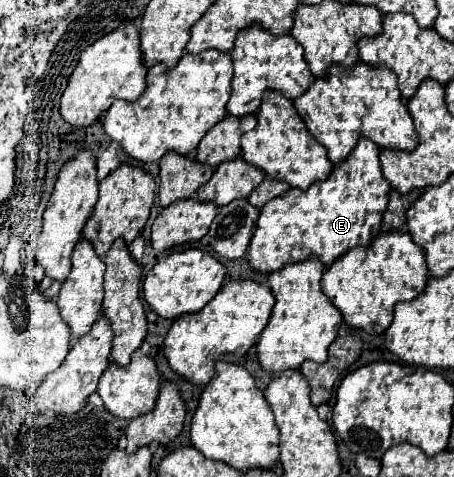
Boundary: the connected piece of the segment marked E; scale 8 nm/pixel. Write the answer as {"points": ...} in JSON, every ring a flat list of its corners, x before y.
{"points":[[361,137,347,159,339,161,325,181,315,181,307,191,293,187,261,209,247,253,251,267,267,275,313,253,323,265,331,265,347,249,367,247,381,231,389,191,391,185,385,181,379,165,379,147,371,139]]}

